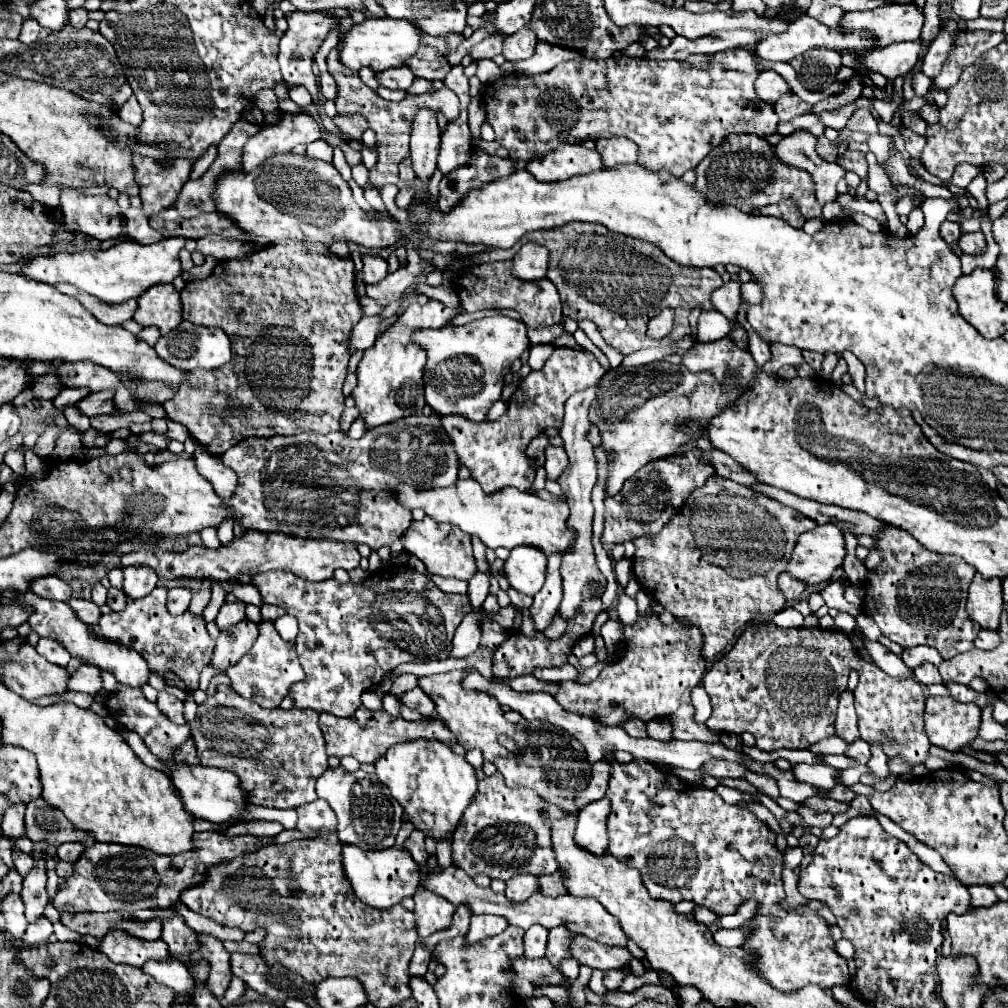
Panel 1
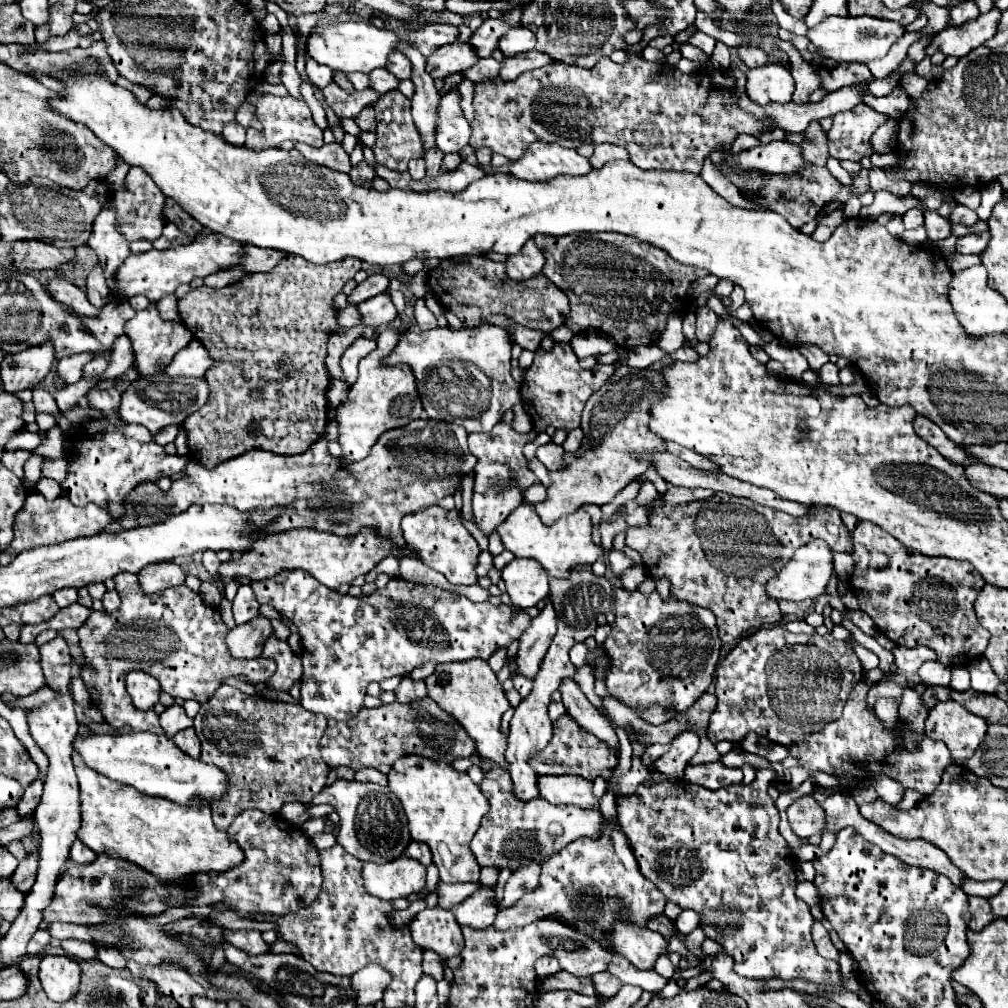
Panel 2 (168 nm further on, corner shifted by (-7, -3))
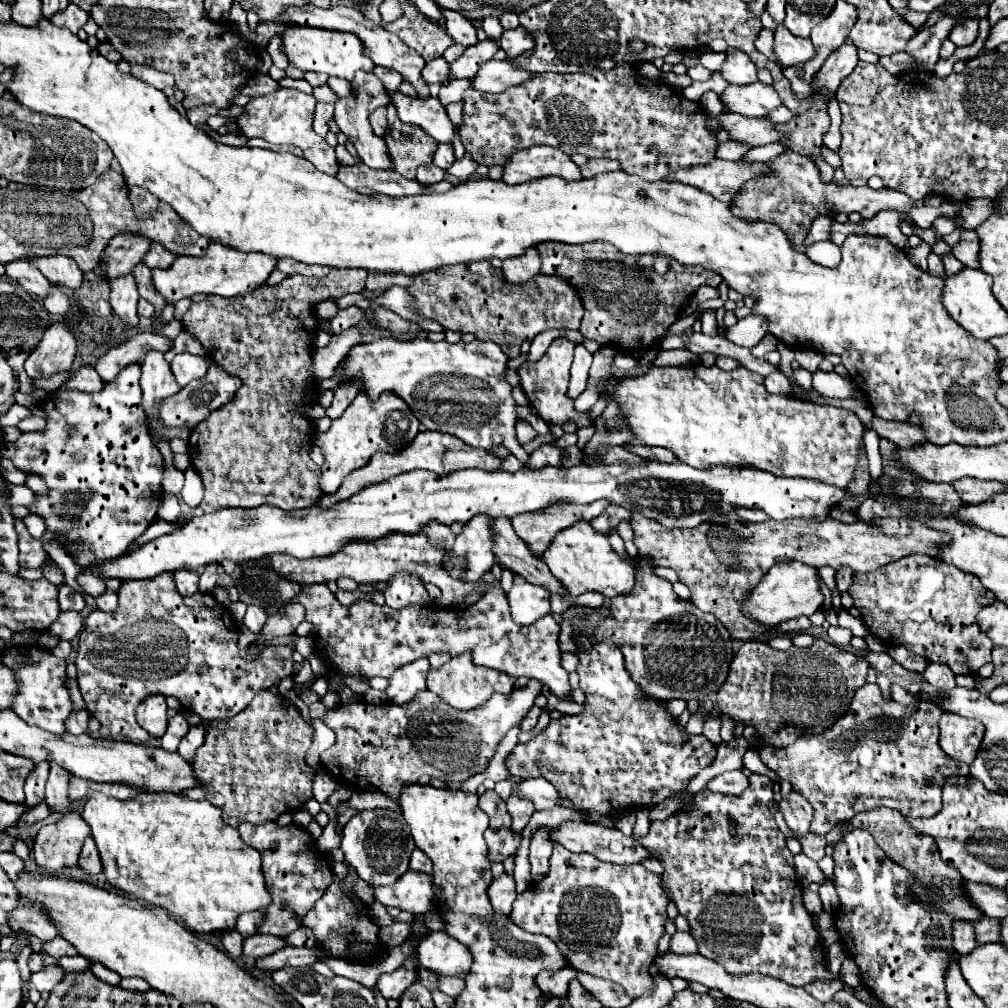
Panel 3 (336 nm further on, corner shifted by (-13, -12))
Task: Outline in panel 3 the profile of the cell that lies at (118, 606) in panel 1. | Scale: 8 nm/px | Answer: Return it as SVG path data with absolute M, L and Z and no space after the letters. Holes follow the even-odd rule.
M106 590L106 594L96 598L96 602L98 602L98 608L104 610L104 612L114 612L118 608L118 596L116 596L116 592L108 592Z

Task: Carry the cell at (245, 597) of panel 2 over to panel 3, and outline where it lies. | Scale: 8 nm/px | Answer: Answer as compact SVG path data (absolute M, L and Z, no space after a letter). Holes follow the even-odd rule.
M248 606L248 610L246 610L246 616L244 616L244 624L246 624L246 628L250 630L250 632L260 632L260 628L264 626L264 622L266 622L266 614L264 614L264 610L260 608L260 606Z

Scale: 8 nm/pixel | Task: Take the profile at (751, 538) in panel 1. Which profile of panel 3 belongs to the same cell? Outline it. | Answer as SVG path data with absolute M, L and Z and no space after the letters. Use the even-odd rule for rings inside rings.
M734 512L724 516L714 516L702 522L698 528L666 528L658 520L644 518L642 514L632 514L634 544L638 546L638 556L654 566L672 568L680 582L692 592L690 602L702 612L714 614L730 632L732 640L744 642L754 640L764 634L772 634L774 628L760 628L754 620L742 614L744 600L752 594L752 586L760 582L766 570L776 562L800 560L804 564L832 566L834 570L848 566L856 572L872 572L892 560L908 554L928 554L938 556L938 546L948 544L950 536L946 532L932 530L920 522L908 522L912 532L880 532L876 526L862 522L842 524L834 518L828 520L766 520L760 524L740 520Z

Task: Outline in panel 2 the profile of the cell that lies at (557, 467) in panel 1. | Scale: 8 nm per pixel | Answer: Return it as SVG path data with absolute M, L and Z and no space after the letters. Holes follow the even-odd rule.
M548 443L544 447L538 447L536 451L536 457L538 461L548 469L548 471L558 471L558 467L562 467L562 455L564 455L564 449L556 443Z

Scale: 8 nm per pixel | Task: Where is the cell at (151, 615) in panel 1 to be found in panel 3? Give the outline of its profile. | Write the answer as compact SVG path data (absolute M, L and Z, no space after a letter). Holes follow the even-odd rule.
M164 572L152 580L124 582L120 586L118 610L112 614L94 610L84 622L84 630L78 636L78 686L88 712L102 724L100 738L128 740L140 744L148 741L150 735L136 720L138 704L148 694L174 696L184 708L200 714L204 722L210 722L242 712L256 692L278 686L282 678L292 676L292 646L270 646L258 660L248 662L240 658L236 640L238 630L234 626L234 620L230 618L228 608L222 608L214 600L214 596L206 594L182 598L174 588L170 572ZM196 644L216 644L216 648L196 650Z

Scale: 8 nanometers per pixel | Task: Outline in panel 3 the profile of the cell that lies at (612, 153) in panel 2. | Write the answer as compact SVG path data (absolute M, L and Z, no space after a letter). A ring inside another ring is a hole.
M588 160L586 166L580 168L582 170L582 176L584 178L592 178L596 174L602 174L602 172L614 172L614 170L620 170L620 164L616 164L616 160Z

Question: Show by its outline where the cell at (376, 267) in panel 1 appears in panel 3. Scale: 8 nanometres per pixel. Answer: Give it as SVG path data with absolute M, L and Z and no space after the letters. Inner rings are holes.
M354 306L344 308L344 310L340 310L336 314L336 318L332 318L332 332L334 334L340 334L342 330L346 330L350 326L356 326L362 318L364 318L364 310L354 308Z

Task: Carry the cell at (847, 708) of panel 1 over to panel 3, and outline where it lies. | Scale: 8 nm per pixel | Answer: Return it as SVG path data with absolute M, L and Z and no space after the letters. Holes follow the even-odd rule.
M864 684L856 690L852 704L842 720L820 734L804 736L792 746L774 748L764 744L760 748L760 758L764 764L778 772L778 776L792 784L800 796L804 796L814 806L812 832L828 834L838 820L848 820L858 812L872 810L876 806L888 806L900 810L902 816L934 816L942 808L942 788L948 776L966 776L968 764L960 764L944 756L944 750L938 744L938 720L942 712L932 702L918 702L904 706L898 702L886 702L878 684Z

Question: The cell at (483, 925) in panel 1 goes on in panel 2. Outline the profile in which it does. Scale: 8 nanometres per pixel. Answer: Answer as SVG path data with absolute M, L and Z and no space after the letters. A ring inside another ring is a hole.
M606 823L606 835L602 839L576 839L574 843L568 843L562 851L550 855L546 863L542 865L542 875L538 887L518 899L512 907L500 909L494 921L494 927L498 929L510 929L510 927L524 927L532 921L540 919L558 919L564 925L586 933L590 939L600 943L606 951L612 953L612 961L608 963L608 971L618 977L622 983L638 985L644 991L662 991L662 987L668 983L662 975L640 971L636 969L626 957L618 955L610 943L606 941L606 933L612 929L616 921L626 921L636 927L646 927L646 923L652 917L658 917L664 913L666 895L658 891L654 883L650 883L638 867L638 861L626 841L626 837L618 831L614 831ZM620 909L626 909L626 917L622 919Z

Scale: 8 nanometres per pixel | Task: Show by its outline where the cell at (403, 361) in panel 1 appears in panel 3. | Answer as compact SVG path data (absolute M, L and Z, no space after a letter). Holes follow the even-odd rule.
M360 390L354 402L346 408L346 412L332 422L330 430L320 432L316 436L316 446L320 446L326 456L320 478L322 492L334 494L350 472L364 468L368 464L374 452L400 450L406 444L410 444L418 432L420 422L416 420L408 404L404 404L404 400L400 400L394 392L384 392L378 400L368 400L368 394Z

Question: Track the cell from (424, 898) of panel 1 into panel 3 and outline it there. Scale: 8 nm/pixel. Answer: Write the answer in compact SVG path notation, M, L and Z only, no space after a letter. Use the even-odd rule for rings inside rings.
M430 932L418 944L418 962L442 976L464 978L470 970L472 956L464 944L442 932Z

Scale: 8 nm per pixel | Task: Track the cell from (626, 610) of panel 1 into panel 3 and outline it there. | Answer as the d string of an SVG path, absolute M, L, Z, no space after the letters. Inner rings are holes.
M588 522L574 524L552 540L552 546L540 556L540 560L550 568L550 572L564 584L564 590L570 596L580 596L590 590L598 590L604 596L618 596L626 594L634 588L634 570L628 562L620 560L608 544L608 538L596 532Z

